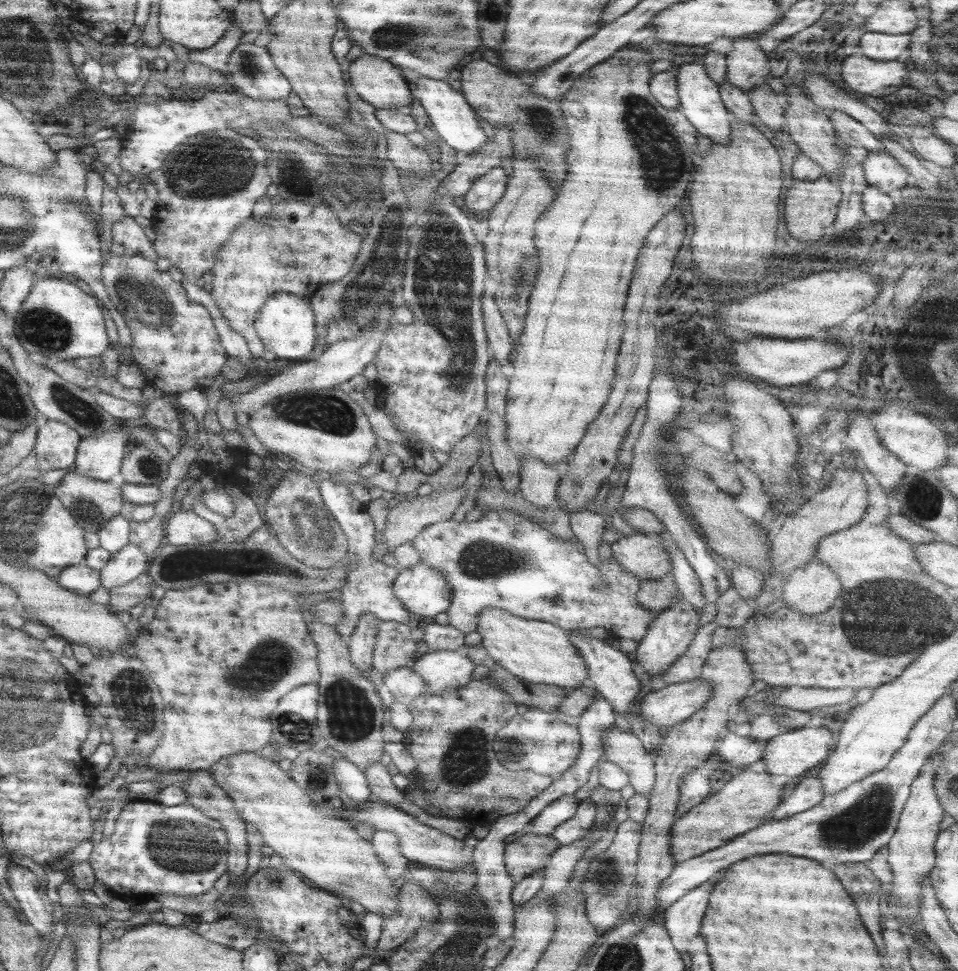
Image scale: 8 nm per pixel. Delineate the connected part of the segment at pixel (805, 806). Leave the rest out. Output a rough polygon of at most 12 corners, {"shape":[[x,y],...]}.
{"shape":[[817,769],[772,811],[782,820],[816,806],[825,797]]}

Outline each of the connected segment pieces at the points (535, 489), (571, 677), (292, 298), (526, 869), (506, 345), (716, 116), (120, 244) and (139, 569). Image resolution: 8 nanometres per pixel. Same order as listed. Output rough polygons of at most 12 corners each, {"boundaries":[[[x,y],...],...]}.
{"boundaries":[[[526,455],[519,496],[554,510],[559,470]],[[484,608],[487,659],[529,683],[573,689],[588,668],[568,630]],[[268,296],[254,328],[277,358],[310,357],[315,316],[305,297]],[[520,833],[504,845],[514,885],[545,869],[561,847],[551,834]],[[495,298],[481,307],[491,356],[506,364],[513,340]],[[696,58],[674,73],[682,111],[700,134],[726,144],[731,114]],[[134,217],[112,224],[112,255],[154,262],[152,241]],[[128,543],[99,570],[109,590],[144,574],[150,558]]]}

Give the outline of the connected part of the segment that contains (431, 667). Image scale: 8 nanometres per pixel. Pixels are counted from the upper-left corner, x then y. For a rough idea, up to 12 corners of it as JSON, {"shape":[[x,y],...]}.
{"shape":[[463,650],[429,651],[411,664],[427,695],[472,681]]}

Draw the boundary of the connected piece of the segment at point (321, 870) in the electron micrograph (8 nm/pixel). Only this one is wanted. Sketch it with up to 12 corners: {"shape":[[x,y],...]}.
{"shape":[[254,752],[212,764],[288,869],[382,922],[398,914],[371,842]]}

